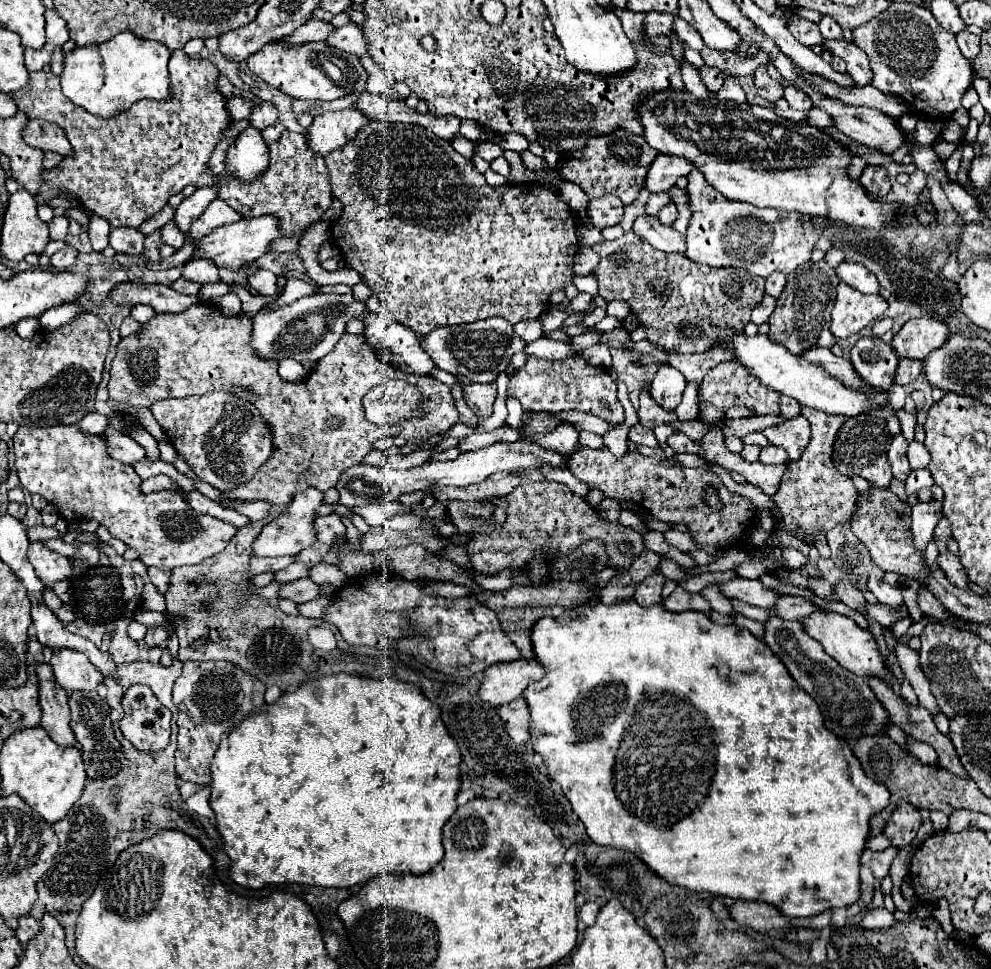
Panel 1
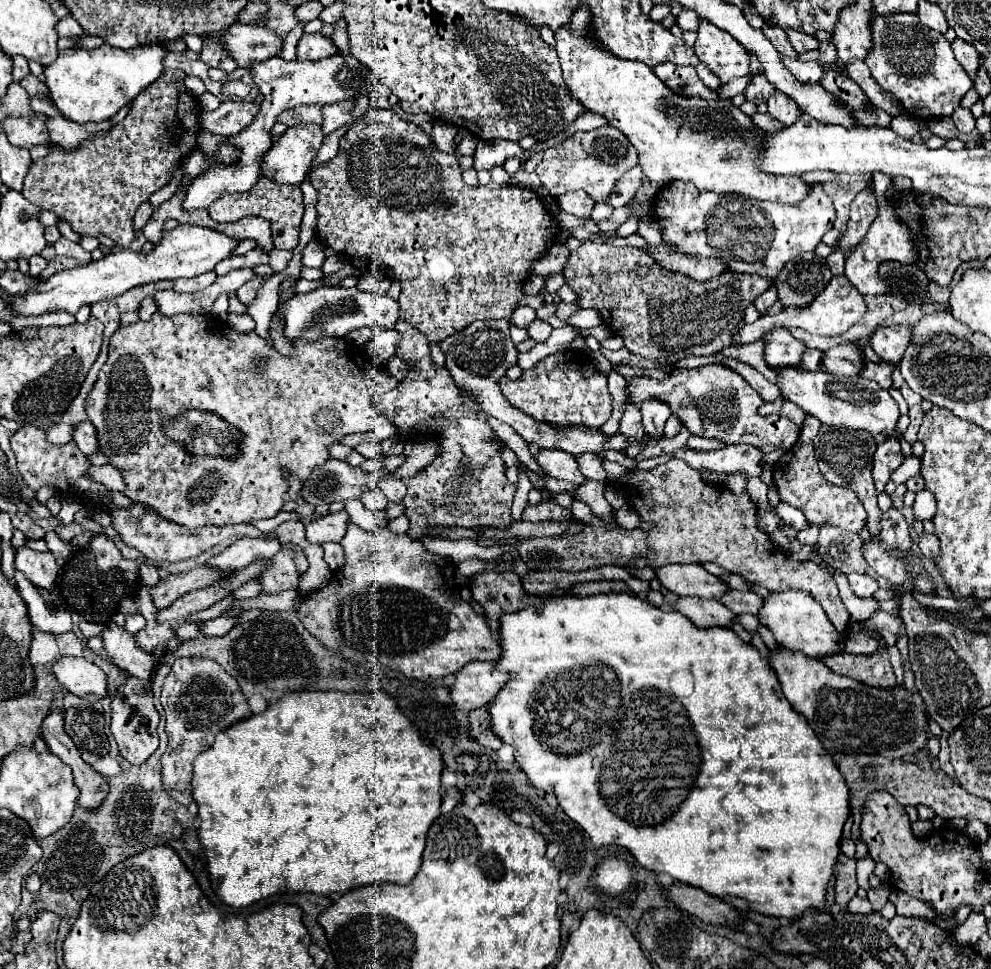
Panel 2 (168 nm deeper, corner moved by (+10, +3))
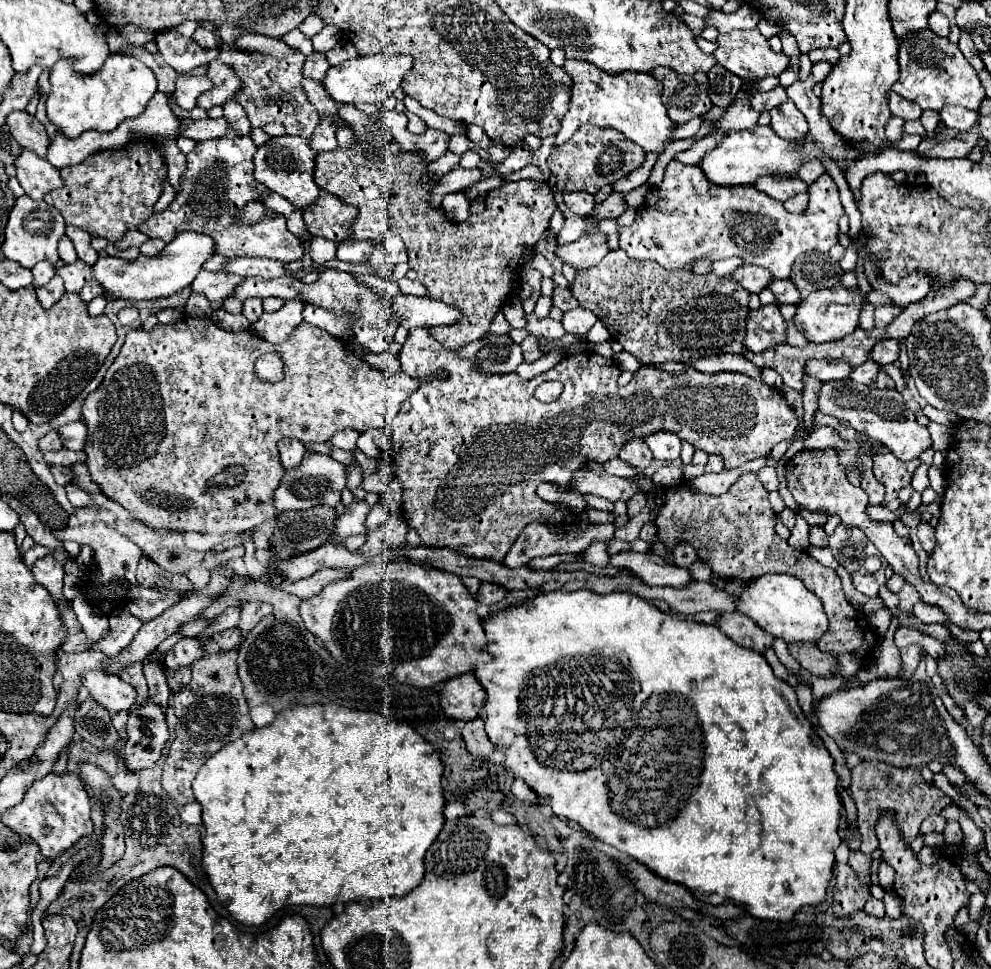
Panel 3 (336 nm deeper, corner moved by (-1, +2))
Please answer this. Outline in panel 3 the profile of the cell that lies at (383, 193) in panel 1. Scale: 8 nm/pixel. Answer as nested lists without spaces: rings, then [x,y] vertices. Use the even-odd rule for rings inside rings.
[[[374,120],[360,122],[360,128],[354,130],[354,144],[352,146],[338,146],[336,150],[324,152],[316,156],[316,184],[338,196],[340,200],[352,204],[358,208],[356,220],[352,222],[350,238],[348,240],[372,240],[376,244],[386,242],[392,236],[400,236],[408,250],[408,262],[410,268],[418,272],[418,280],[426,286],[428,296],[440,302],[448,302],[448,306],[456,306],[462,312],[460,322],[456,326],[432,326],[428,330],[442,346],[450,350],[458,350],[460,346],[466,346],[474,340],[480,340],[494,320],[494,316],[504,308],[504,302],[514,296],[516,290],[508,290],[508,266],[522,266],[526,250],[532,250],[540,236],[550,226],[550,216],[556,210],[554,196],[548,188],[548,184],[534,182],[534,180],[518,180],[518,182],[506,182],[496,190],[490,190],[490,200],[486,202],[486,210],[480,214],[472,214],[466,222],[452,222],[446,218],[446,212],[442,208],[434,208],[430,204],[432,188],[438,184],[438,180],[430,180],[428,164],[424,158],[416,152],[400,150],[398,156],[390,154],[390,144],[378,146],[374,150],[374,156],[368,156],[368,152],[362,148],[362,142],[372,142],[372,134],[382,130],[384,126]]]

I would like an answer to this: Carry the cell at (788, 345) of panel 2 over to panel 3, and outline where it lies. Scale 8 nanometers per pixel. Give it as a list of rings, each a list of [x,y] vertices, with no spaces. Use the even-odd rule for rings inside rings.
[[[778,304],[760,306],[758,312],[748,314],[748,332],[744,344],[750,352],[760,354],[764,350],[772,350],[772,346],[786,344],[786,320],[780,314]]]

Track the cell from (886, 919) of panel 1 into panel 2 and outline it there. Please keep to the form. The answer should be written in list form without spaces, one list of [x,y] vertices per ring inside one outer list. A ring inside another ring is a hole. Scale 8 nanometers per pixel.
[[[853,897],[849,901],[849,911],[851,913],[871,913],[873,907],[869,903],[869,899],[861,899],[861,897]]]

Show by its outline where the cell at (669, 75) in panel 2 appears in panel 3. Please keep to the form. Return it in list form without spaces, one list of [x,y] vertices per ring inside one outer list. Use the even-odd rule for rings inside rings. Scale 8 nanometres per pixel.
[[[658,66],[652,74],[664,84],[662,102],[676,124],[686,124],[694,116],[712,108],[706,74],[676,74],[666,66]]]

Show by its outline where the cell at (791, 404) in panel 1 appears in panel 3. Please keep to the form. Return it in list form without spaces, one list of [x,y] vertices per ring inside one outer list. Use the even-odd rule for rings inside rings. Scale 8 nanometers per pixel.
[[[720,354],[716,358],[698,358],[698,360],[690,360],[690,366],[700,370],[700,372],[742,372],[748,374],[754,380],[762,380],[762,368],[748,362],[744,356],[736,356],[736,354]]]

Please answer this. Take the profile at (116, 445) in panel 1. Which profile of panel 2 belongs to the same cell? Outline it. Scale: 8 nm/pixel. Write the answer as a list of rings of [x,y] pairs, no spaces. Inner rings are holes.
[[[81,421],[73,427],[73,441],[77,443],[77,449],[85,455],[97,453],[97,433],[93,433],[93,425],[89,421]]]

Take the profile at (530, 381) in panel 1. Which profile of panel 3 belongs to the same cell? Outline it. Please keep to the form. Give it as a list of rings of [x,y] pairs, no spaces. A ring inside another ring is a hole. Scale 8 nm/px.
[[[412,328],[408,332],[408,338],[400,350],[400,364],[402,364],[402,372],[406,372],[408,376],[412,378],[420,378],[420,390],[416,390],[408,400],[402,402],[400,406],[400,412],[396,414],[396,418],[392,420],[392,424],[388,426],[388,432],[390,432],[390,442],[392,442],[392,454],[394,454],[394,460],[396,460],[396,466],[398,466],[398,472],[396,476],[402,480],[402,488],[404,488],[404,494],[402,494],[402,500],[404,500],[404,514],[406,514],[406,520],[408,520],[408,526],[414,528],[422,542],[430,548],[452,548],[464,556],[472,556],[472,558],[490,558],[490,560],[496,560],[496,562],[502,562],[502,558],[506,556],[506,552],[510,550],[510,546],[514,544],[514,540],[520,536],[522,528],[528,524],[528,522],[542,522],[542,520],[548,520],[548,522],[562,522],[564,514],[560,510],[554,508],[554,504],[548,504],[544,502],[538,494],[536,494],[536,486],[540,482],[552,482],[552,484],[564,484],[568,486],[572,482],[572,472],[576,472],[578,468],[584,466],[584,462],[588,460],[598,460],[598,462],[606,462],[614,456],[618,456],[620,448],[624,446],[626,440],[634,438],[634,436],[650,436],[658,430],[668,430],[668,432],[674,432],[676,436],[680,436],[680,440],[688,440],[694,444],[694,448],[700,448],[708,454],[720,454],[726,462],[726,468],[736,468],[740,464],[744,464],[746,460],[754,460],[754,458],[764,458],[770,454],[770,450],[782,442],[782,440],[788,440],[794,436],[796,428],[798,428],[798,420],[796,420],[796,414],[794,410],[786,404],[784,396],[776,390],[776,388],[770,388],[766,386],[764,382],[758,382],[758,380],[752,380],[748,378],[746,374],[740,374],[740,372],[716,372],[716,374],[704,374],[704,372],[698,372],[698,370],[692,370],[692,368],[686,368],[684,372],[678,372],[678,374],[672,374],[672,372],[664,372],[664,370],[658,370],[654,366],[640,366],[638,372],[634,374],[634,378],[630,380],[628,386],[620,388],[617,384],[618,377],[621,370],[612,362],[612,360],[606,360],[598,354],[594,354],[592,350],[588,352],[580,352],[580,354],[568,354],[564,356],[554,368],[550,368],[548,372],[540,374],[538,378],[532,378],[532,380],[522,380],[516,372],[514,374],[482,374],[482,372],[476,372],[474,370],[474,360],[464,360],[464,358],[458,358],[456,352],[440,346],[438,340],[434,340],[430,336],[428,330],[424,328]],[[444,370],[446,372],[446,378],[438,378],[436,374]],[[546,380],[560,380],[564,384],[564,390],[560,394],[560,398],[556,402],[550,402],[550,404],[544,404],[544,402],[538,402],[534,400],[534,390],[540,382],[546,382]],[[542,518],[542,520],[540,520]]]

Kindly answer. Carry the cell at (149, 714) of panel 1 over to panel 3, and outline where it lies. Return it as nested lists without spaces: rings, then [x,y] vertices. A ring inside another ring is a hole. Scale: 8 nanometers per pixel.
[[[150,698],[142,706],[134,706],[128,712],[126,734],[126,744],[122,750],[126,766],[130,770],[154,766],[170,738],[164,710]]]

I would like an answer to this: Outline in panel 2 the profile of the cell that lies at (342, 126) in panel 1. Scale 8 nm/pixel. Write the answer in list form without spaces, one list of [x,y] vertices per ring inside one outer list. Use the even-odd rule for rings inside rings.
[[[297,125],[297,127],[291,127],[283,133],[283,137],[279,137],[273,147],[261,157],[261,175],[279,183],[279,185],[301,185],[305,175],[309,173],[309,167],[319,151],[319,147],[323,145],[325,141],[325,135],[321,133],[319,125]]]

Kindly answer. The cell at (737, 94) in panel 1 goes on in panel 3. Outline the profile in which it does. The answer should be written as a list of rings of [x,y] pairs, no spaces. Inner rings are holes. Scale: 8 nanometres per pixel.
[[[756,28],[718,36],[716,44],[718,44],[718,50],[714,52],[714,58],[718,60],[718,64],[724,66],[726,70],[730,70],[732,74],[740,76],[742,80],[758,80],[764,76],[778,76],[788,66],[788,56],[772,52],[768,46],[768,40]]]

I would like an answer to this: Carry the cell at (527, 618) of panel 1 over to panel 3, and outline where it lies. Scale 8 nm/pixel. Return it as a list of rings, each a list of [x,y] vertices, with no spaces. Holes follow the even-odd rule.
[[[486,582],[482,584],[480,592],[476,594],[478,602],[480,602],[480,604],[484,604],[484,606],[498,604],[498,602],[506,600],[506,596],[508,596],[508,590],[506,590],[504,586],[498,586],[498,584],[486,584]]]

